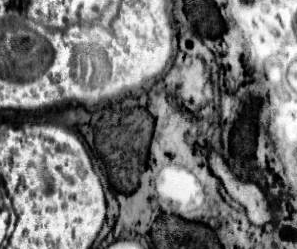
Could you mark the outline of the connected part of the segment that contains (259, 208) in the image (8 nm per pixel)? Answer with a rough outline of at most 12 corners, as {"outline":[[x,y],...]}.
{"outline":[[210,154],[210,168],[226,192],[246,208],[248,220],[272,220],[266,194],[256,182],[236,178],[222,156]]}

